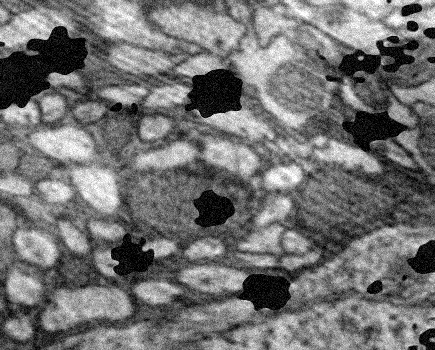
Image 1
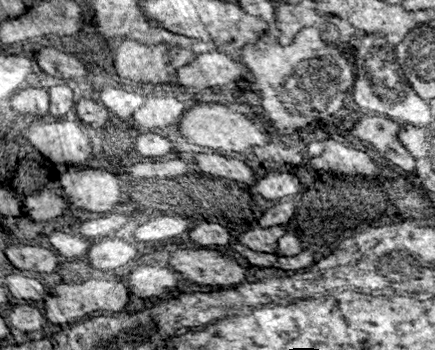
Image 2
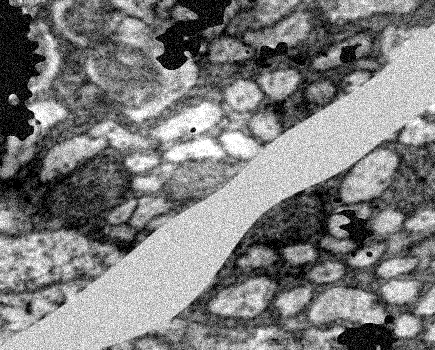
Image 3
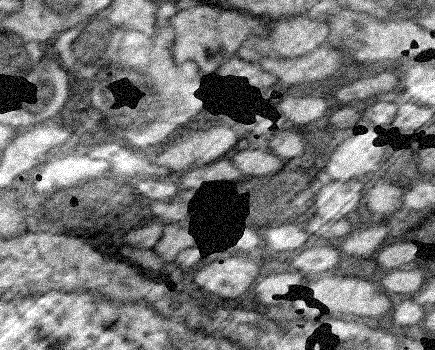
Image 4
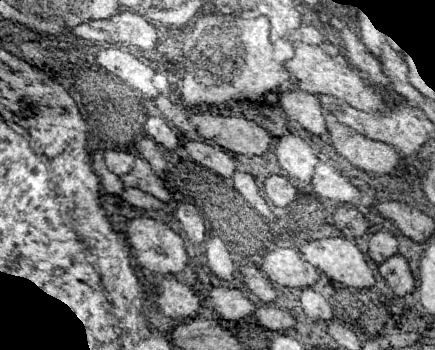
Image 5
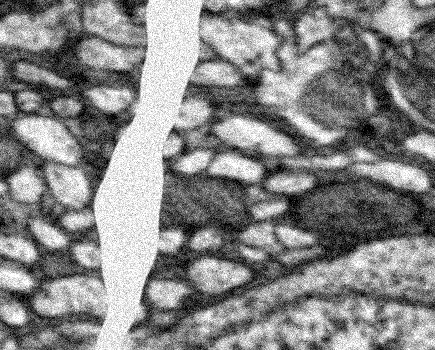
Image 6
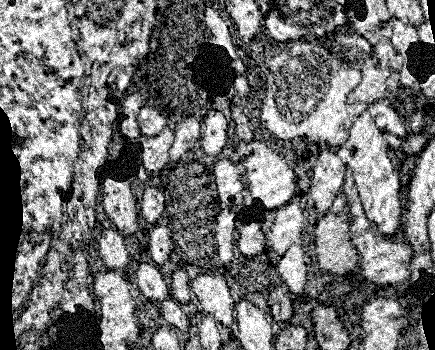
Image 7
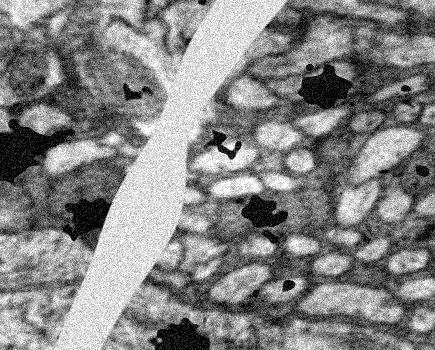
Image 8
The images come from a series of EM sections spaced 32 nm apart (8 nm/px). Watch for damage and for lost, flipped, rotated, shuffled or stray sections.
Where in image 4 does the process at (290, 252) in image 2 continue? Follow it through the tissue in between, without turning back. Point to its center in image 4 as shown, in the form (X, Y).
(144, 237)

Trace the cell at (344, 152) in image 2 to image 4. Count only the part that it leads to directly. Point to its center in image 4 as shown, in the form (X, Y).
(61, 174)

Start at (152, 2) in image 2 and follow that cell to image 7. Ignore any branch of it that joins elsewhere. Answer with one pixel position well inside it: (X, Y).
(378, 181)

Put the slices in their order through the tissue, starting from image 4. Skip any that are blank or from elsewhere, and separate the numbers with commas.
4, 3, 6, 8, 5, 1, 7, 2

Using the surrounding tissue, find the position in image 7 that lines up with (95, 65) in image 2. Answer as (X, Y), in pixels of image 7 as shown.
(329, 294)

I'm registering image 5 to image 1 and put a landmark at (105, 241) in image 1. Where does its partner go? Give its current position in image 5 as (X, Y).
(254, 293)

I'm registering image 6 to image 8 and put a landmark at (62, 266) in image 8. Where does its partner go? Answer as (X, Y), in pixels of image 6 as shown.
(373, 277)

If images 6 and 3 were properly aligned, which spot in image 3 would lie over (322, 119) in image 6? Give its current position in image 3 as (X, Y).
(143, 97)

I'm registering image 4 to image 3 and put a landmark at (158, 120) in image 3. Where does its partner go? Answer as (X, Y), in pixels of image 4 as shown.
(164, 145)

